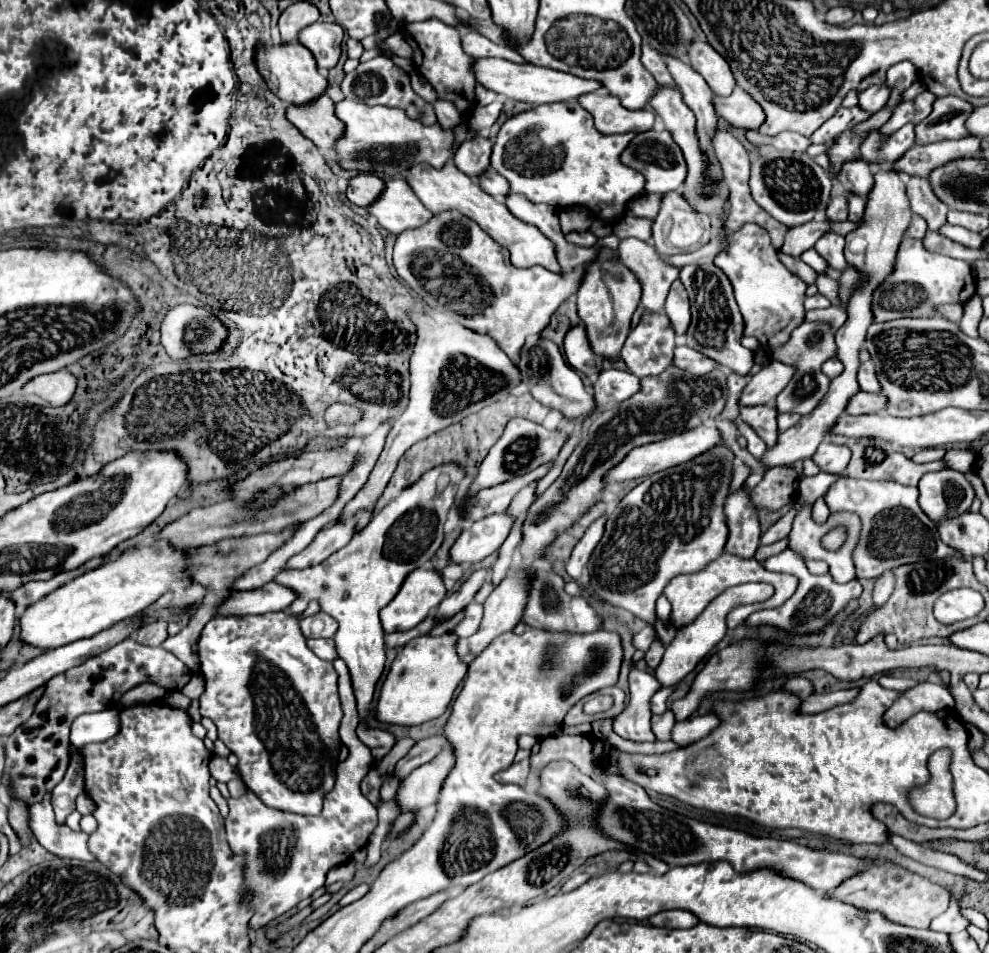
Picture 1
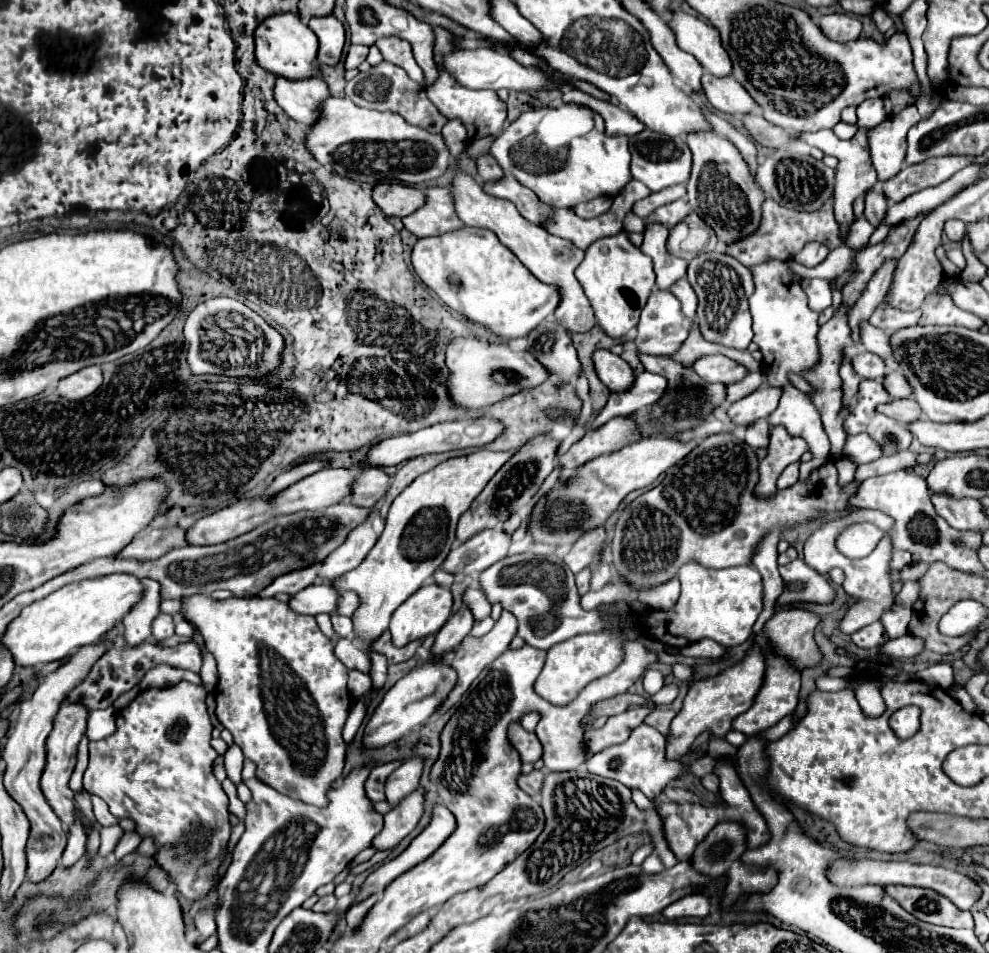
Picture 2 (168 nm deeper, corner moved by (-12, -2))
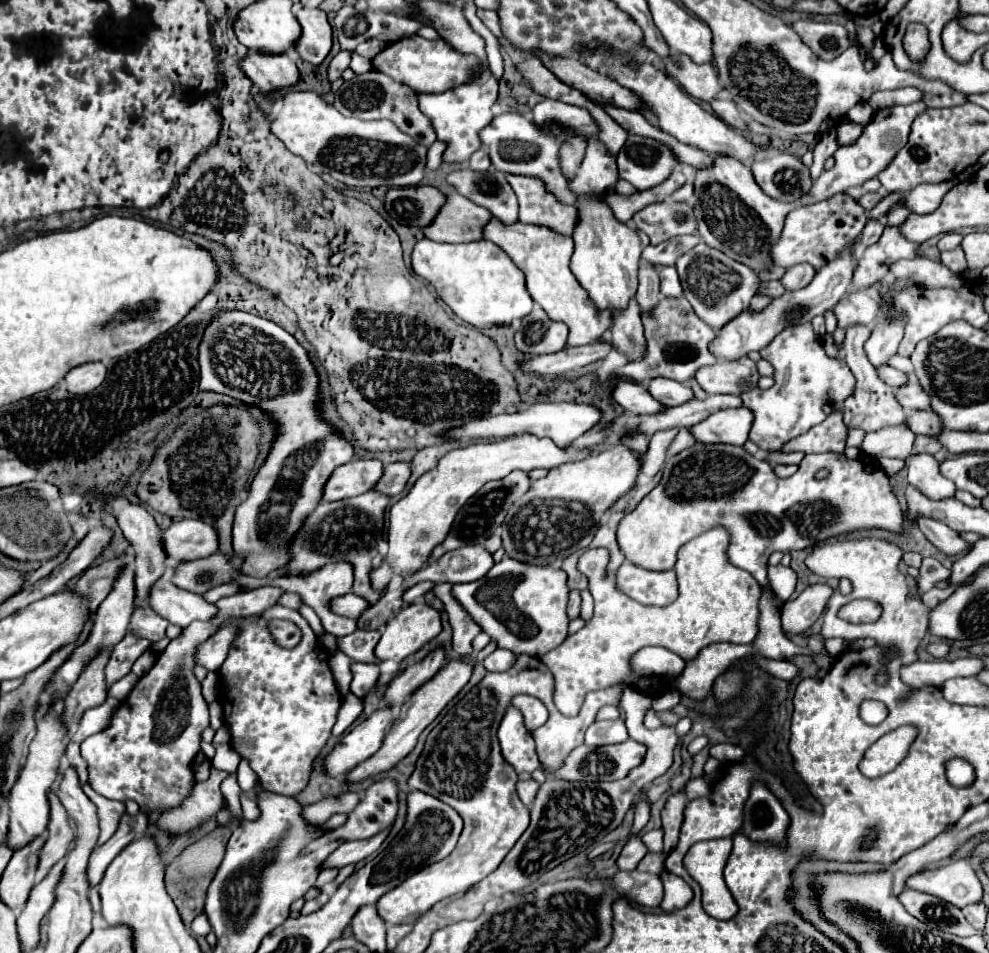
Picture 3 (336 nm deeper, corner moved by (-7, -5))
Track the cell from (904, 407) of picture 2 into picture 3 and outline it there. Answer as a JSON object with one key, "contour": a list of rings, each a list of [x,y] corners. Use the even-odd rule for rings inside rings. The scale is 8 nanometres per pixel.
{"contour":[[[919,410],[913,416],[909,416],[907,422],[915,434],[923,434],[923,436],[933,436],[933,434],[937,436],[943,430],[943,422],[933,410],[927,410],[927,412]]]}

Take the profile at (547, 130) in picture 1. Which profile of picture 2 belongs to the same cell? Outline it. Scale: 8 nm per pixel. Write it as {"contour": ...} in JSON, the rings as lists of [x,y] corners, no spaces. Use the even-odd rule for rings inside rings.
{"contour":[[[560,105],[556,109],[540,109],[522,113],[510,127],[494,139],[490,153],[504,169],[506,175],[512,175],[518,183],[534,191],[540,201],[552,207],[576,207],[582,201],[590,201],[596,197],[616,197],[630,181],[630,151],[628,137],[608,137],[604,133],[604,119],[588,107],[582,105]]]}

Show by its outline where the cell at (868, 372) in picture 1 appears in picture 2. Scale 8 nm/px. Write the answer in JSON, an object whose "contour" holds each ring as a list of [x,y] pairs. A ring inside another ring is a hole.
{"contour":[[[892,371],[892,373],[886,373],[884,381],[882,381],[884,389],[888,391],[888,395],[892,399],[904,399],[908,397],[912,391],[910,391],[910,385],[906,383],[906,377],[900,373],[900,371]]]}

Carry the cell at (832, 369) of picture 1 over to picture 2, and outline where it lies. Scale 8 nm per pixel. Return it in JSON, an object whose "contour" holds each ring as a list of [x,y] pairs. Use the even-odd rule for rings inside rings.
{"contour":[[[860,353],[852,357],[852,367],[856,371],[856,375],[860,379],[876,379],[876,377],[884,377],[886,369],[884,369],[884,361],[874,355],[874,353]]]}

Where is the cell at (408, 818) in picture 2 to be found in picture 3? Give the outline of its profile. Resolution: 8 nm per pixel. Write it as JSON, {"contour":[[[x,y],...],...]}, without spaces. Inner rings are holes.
{"contour":[[[389,828],[383,830],[381,834],[367,838],[367,840],[357,840],[357,842],[343,842],[335,852],[329,854],[329,858],[325,858],[325,862],[321,864],[321,870],[325,868],[341,868],[345,864],[357,864],[361,860],[365,860],[367,856],[371,856],[373,852],[379,850],[381,842],[385,840],[385,836],[389,834]]]}

